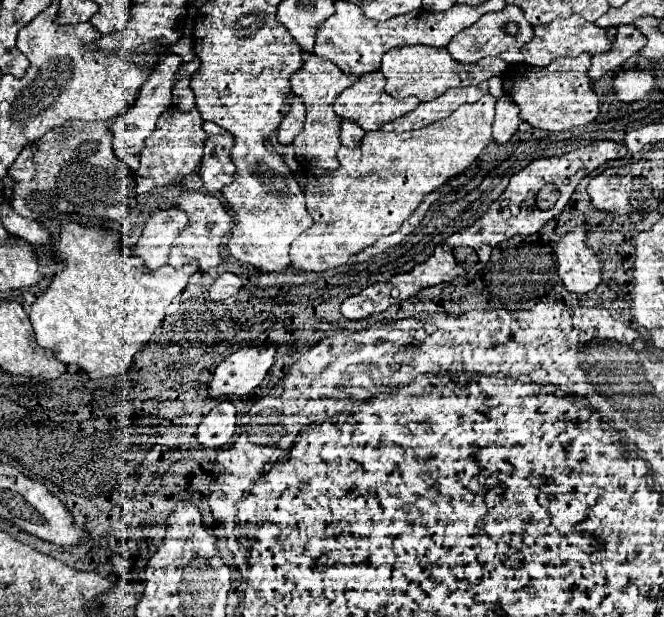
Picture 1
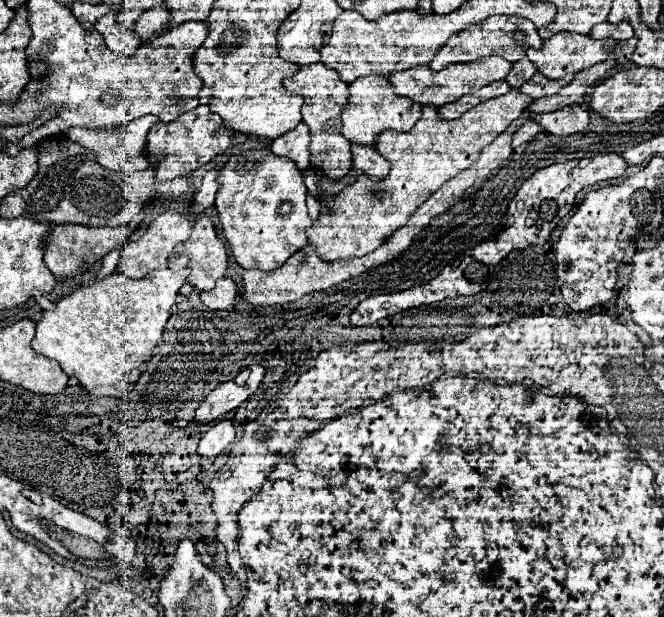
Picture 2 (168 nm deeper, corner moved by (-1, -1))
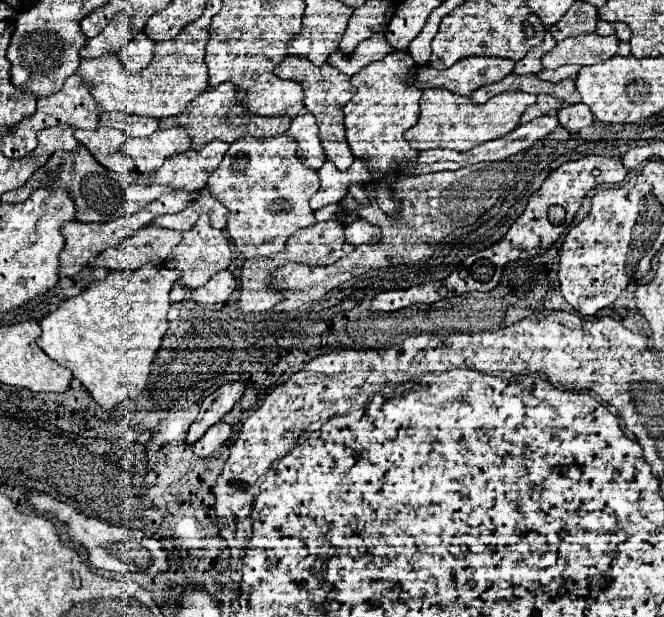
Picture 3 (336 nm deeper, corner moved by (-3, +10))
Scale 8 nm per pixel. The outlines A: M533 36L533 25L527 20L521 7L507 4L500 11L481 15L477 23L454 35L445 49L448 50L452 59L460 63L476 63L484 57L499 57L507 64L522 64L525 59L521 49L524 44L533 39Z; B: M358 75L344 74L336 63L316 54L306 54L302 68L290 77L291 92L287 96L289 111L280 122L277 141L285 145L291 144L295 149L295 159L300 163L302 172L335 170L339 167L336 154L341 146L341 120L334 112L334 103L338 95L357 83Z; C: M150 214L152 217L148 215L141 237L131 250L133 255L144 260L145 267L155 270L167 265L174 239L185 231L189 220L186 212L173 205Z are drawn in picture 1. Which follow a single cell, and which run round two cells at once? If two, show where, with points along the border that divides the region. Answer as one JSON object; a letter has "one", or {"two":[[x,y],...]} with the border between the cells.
{"A":"one","B":{"two":[[291,92],[301,101],[305,113],[303,126],[293,138],[291,144]]},"C":"one"}

